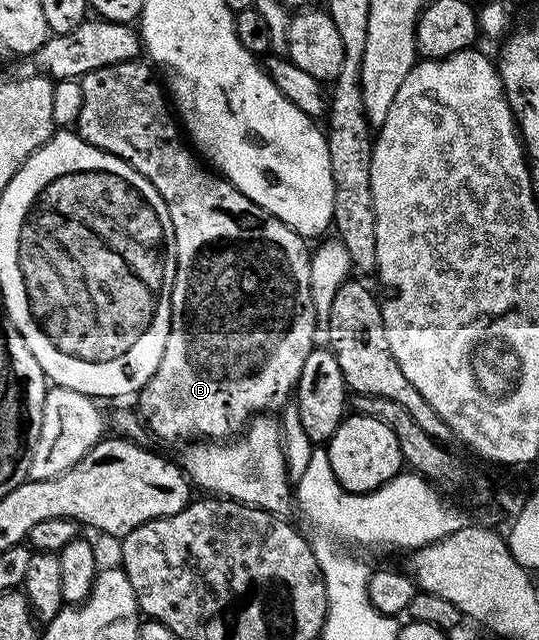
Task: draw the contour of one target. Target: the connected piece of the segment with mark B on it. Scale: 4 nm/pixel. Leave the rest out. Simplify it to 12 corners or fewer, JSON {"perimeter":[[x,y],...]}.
{"perimeter":[[144,60],[75,132],[163,195],[161,441],[236,438],[315,348],[306,238],[202,164]]}

